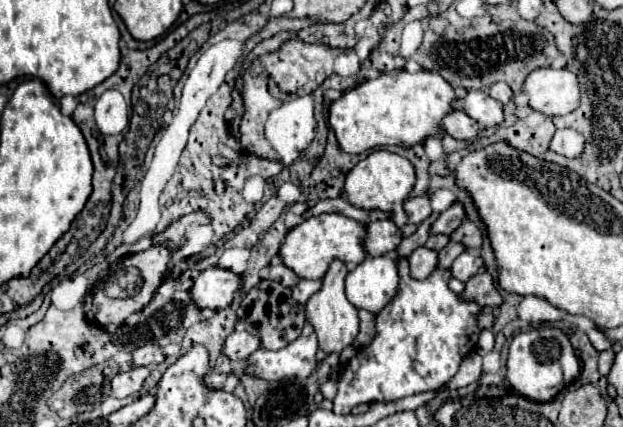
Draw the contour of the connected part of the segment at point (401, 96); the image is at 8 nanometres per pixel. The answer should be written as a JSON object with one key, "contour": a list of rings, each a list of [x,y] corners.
{"contour":[[[407,72],[381,74],[365,80],[353,90],[347,90],[329,106],[329,124],[335,130],[341,150],[361,154],[377,146],[411,148],[423,144],[427,138],[441,138],[441,120],[457,108],[455,88],[435,72]]]}

